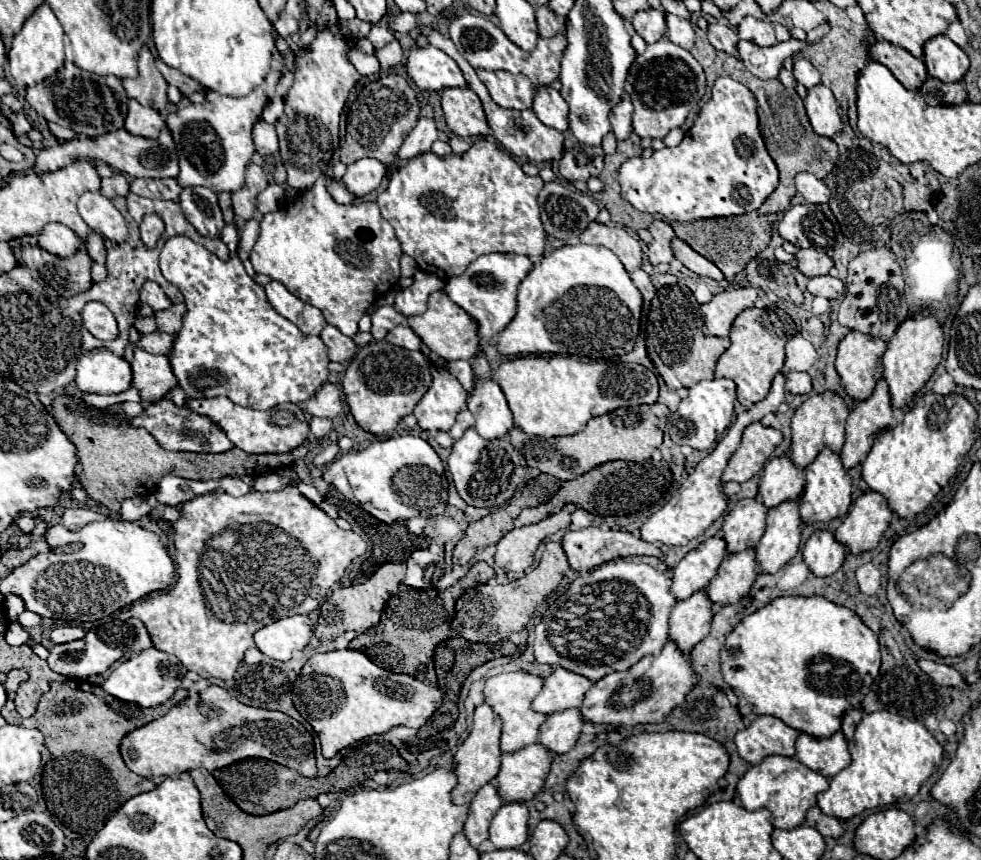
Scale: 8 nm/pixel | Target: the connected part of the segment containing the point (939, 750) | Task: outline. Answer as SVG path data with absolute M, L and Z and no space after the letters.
M887 710L863 714L849 752L853 758L851 764L831 778L829 790L817 796L817 806L839 820L853 818L865 810L911 800L943 758L943 746L921 722Z

